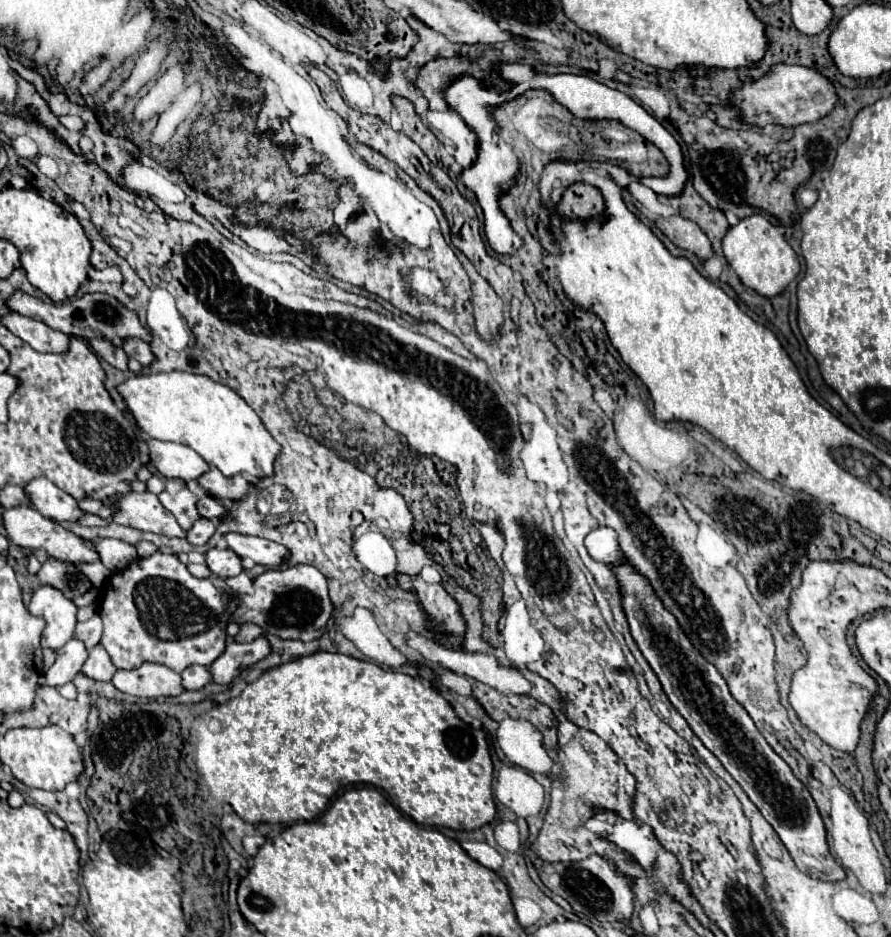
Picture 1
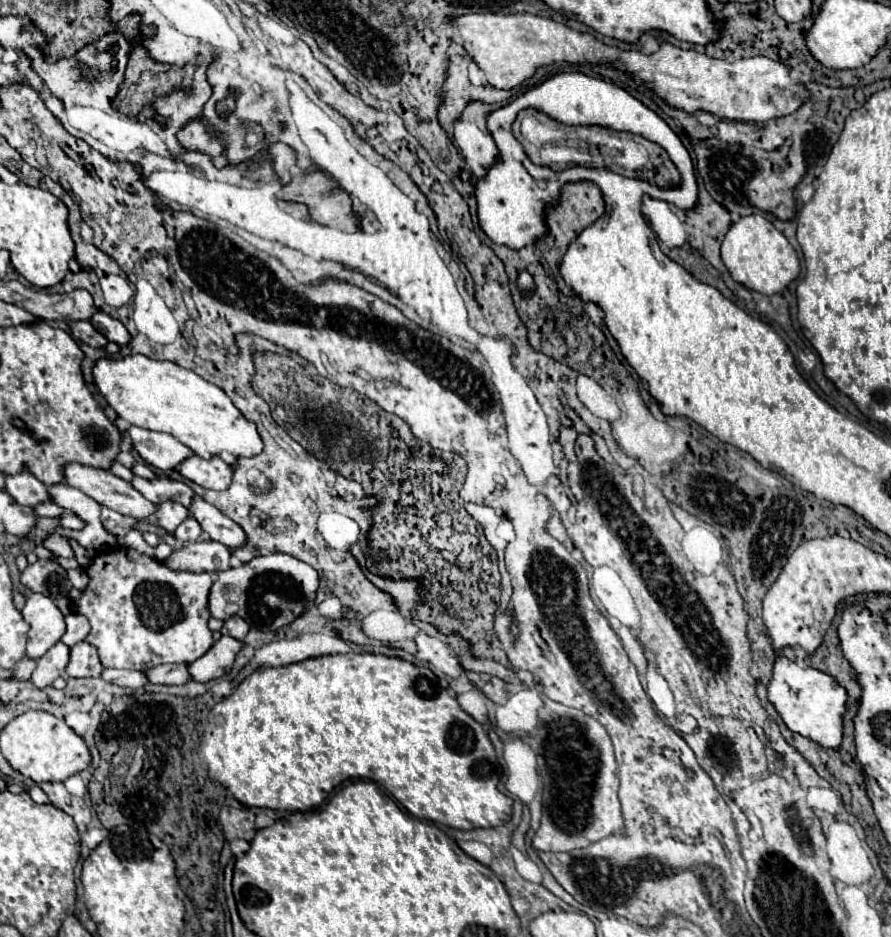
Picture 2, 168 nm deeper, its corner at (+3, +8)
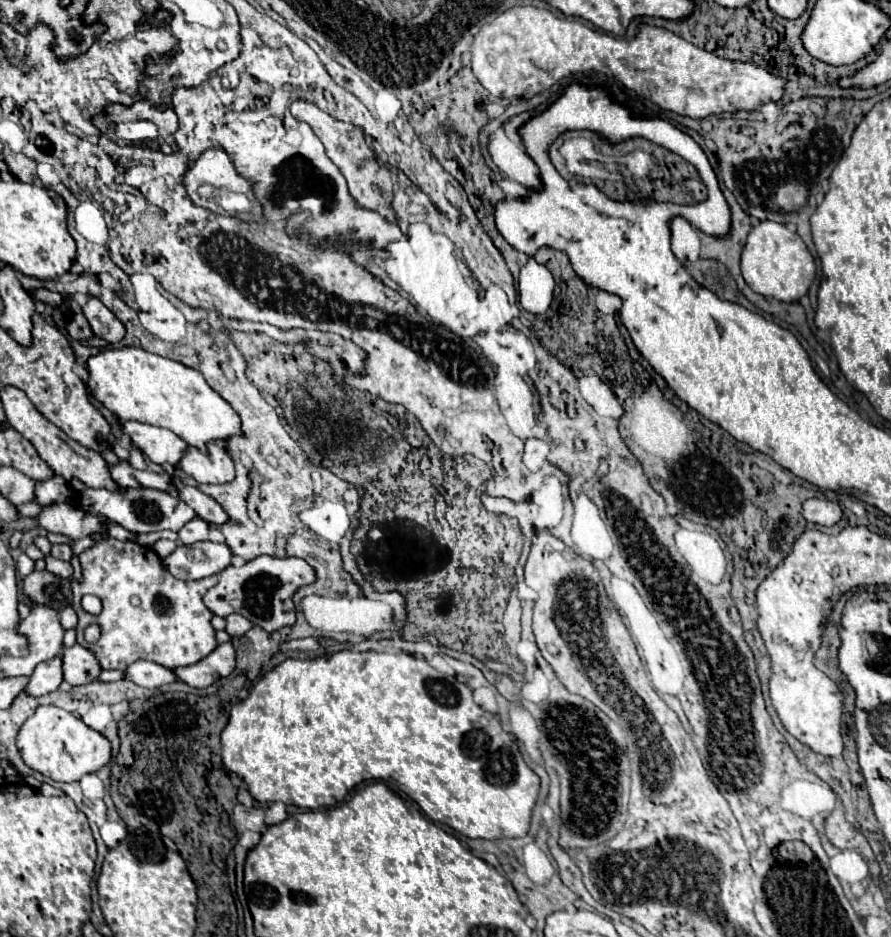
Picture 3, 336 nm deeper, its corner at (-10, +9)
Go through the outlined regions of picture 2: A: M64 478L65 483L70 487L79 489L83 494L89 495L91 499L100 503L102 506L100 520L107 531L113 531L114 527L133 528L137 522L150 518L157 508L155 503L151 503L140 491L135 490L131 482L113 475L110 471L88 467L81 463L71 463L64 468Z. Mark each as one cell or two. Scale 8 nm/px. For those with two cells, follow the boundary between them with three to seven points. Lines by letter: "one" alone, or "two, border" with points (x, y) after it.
A: two, border (102, 506), (108, 506), (122, 514), (133, 517), (137, 521)

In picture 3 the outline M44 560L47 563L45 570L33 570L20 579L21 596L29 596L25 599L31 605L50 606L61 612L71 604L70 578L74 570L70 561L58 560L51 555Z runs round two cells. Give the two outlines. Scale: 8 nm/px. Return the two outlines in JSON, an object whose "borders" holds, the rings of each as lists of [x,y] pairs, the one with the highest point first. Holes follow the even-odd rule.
{"borders":[[[[47,555],[44,560],[47,563],[46,570],[51,572],[51,574],[60,576],[60,578],[72,578],[71,576],[73,576],[74,570],[70,561],[58,560],[58,558],[53,558],[51,555]]],[[[33,570],[31,574],[20,579],[21,596],[29,604],[50,606],[61,612],[71,604],[72,591],[70,579],[60,578],[48,570]]]]}

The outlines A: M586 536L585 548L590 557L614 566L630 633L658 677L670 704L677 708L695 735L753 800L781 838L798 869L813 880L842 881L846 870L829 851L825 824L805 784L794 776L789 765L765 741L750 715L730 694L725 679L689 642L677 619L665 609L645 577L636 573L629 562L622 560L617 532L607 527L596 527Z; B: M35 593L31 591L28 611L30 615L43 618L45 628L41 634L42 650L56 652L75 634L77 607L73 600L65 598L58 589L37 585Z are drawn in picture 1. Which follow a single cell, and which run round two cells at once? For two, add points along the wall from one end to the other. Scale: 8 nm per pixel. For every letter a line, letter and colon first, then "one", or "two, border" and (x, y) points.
A: one
B: one

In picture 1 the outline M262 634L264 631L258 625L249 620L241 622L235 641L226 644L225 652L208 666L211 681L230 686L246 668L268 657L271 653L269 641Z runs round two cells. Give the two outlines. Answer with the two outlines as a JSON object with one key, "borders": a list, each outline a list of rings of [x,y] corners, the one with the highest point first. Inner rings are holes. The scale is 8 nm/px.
{"borders":[[[[249,620],[241,622],[239,632],[234,636],[236,643],[250,643],[264,634],[264,631]]],[[[263,636],[250,643],[228,643],[225,652],[208,666],[211,681],[230,686],[246,668],[254,666],[270,653],[269,641]]]]}

